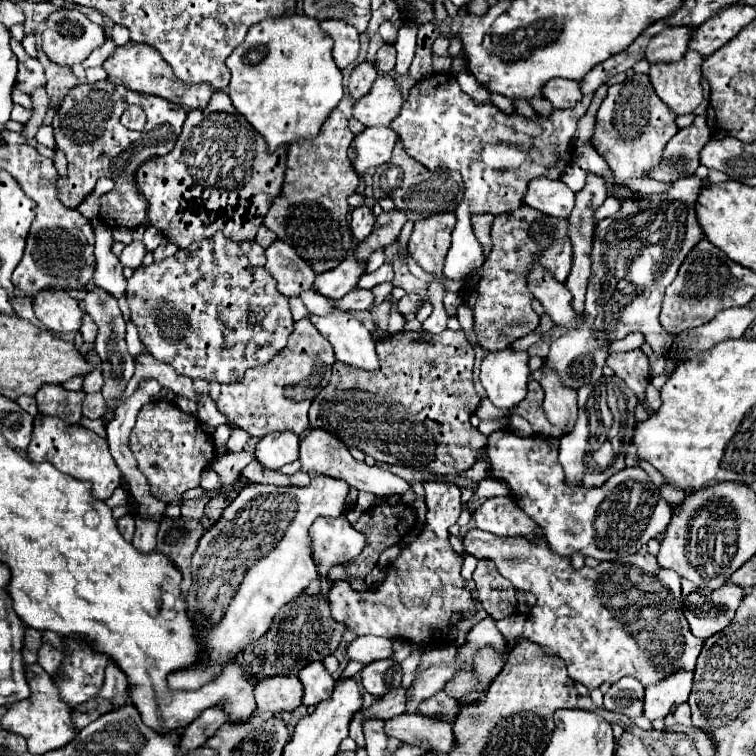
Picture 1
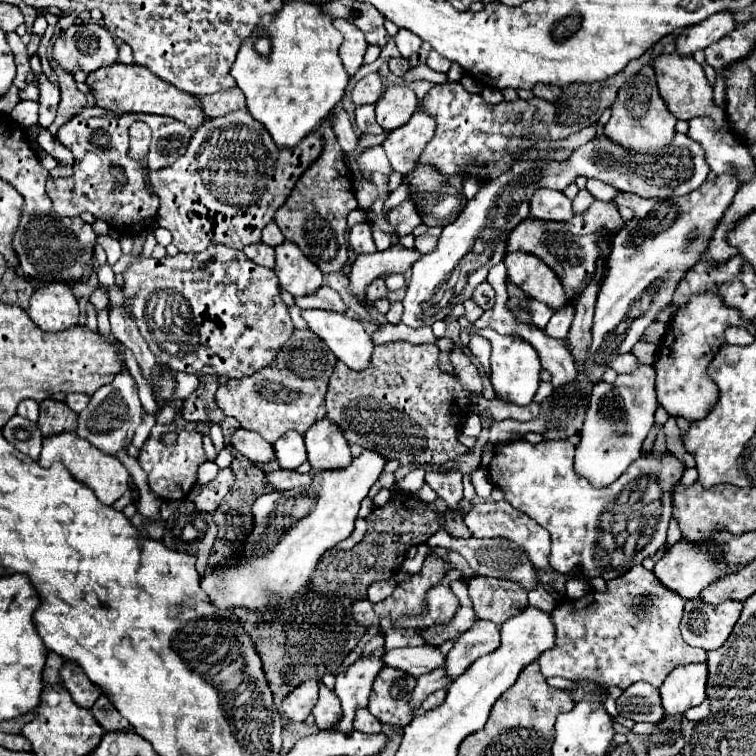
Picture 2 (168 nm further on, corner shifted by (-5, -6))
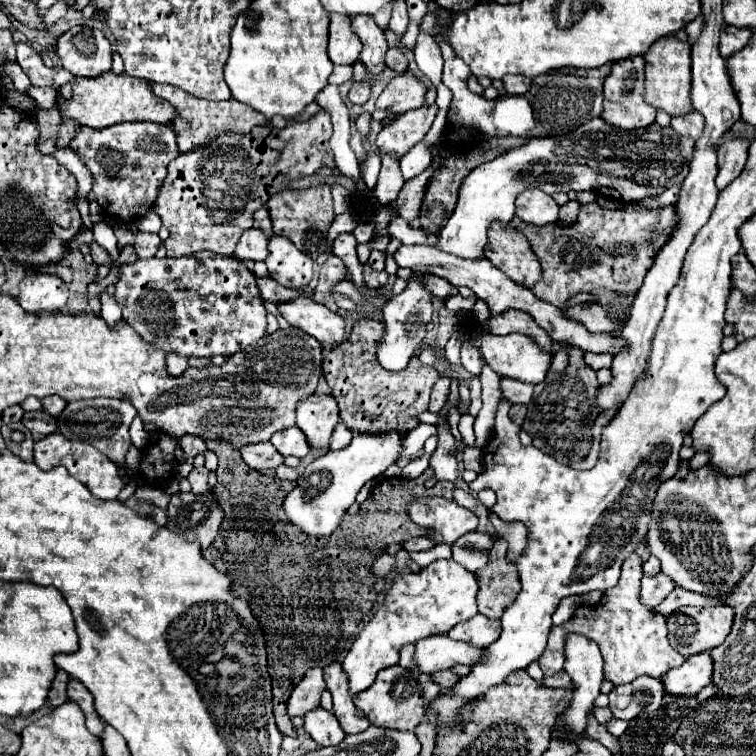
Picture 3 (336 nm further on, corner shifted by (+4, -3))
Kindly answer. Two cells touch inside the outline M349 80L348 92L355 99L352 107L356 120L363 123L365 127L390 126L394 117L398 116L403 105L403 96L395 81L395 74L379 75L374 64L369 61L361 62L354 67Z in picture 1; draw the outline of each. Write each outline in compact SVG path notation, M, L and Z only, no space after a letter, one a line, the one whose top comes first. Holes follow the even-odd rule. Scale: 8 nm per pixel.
M369 61L361 62L354 68L347 88L351 97L357 101L371 90L373 82L378 78L378 72L375 65Z
M395 74L379 75L368 94L355 102L352 116L365 127L390 126L400 113L403 99Z

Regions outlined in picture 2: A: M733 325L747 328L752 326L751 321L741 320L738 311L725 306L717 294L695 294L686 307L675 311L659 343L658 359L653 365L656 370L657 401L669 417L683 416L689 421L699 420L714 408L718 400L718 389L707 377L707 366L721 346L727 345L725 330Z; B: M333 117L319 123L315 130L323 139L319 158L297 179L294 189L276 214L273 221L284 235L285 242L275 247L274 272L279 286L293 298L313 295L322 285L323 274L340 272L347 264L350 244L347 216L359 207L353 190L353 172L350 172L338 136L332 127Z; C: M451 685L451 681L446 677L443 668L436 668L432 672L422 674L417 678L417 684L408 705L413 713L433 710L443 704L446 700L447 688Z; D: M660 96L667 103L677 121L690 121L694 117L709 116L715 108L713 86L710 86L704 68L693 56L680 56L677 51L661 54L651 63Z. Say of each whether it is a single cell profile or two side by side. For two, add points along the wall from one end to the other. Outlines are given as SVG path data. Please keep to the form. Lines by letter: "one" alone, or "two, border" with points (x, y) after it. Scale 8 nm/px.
A: one
B: two, border (285, 240), (291, 241), (323, 273)
C: two, border (446, 689), (436, 689), (430, 693), (421, 702), (420, 711)
D: one

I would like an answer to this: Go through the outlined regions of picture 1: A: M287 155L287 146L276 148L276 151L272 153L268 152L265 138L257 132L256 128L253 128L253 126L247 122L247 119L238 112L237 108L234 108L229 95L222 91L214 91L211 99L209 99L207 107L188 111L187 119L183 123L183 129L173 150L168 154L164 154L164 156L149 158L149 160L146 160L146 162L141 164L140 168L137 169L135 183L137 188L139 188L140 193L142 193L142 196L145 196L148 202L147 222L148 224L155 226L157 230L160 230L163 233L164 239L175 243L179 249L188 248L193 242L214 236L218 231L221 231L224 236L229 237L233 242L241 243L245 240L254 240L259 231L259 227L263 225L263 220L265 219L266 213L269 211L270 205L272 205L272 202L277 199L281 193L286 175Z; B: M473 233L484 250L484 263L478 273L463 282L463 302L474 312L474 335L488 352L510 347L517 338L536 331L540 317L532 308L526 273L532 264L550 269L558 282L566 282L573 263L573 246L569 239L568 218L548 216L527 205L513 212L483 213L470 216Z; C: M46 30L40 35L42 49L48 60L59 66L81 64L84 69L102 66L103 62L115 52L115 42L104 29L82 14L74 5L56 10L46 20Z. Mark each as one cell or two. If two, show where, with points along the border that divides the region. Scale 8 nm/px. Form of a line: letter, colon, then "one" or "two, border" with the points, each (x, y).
A: one
B: two, border (495, 214), (490, 230), (492, 246), (488, 256), (484, 259)
C: two, border (108, 34), (102, 44), (80, 63)

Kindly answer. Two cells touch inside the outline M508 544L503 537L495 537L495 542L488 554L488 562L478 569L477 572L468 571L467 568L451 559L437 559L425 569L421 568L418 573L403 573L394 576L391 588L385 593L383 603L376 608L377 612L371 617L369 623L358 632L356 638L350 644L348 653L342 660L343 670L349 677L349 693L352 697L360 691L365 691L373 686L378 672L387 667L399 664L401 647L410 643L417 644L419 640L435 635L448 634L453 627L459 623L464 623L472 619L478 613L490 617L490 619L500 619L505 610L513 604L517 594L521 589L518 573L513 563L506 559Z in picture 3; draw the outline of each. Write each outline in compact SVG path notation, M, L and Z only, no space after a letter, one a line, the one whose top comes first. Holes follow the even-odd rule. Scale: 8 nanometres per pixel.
M496 536L488 562L475 572L476 581L479 582L476 597L478 613L490 619L500 619L521 589L517 570L506 559L507 550L507 541Z
M437 559L418 573L394 576L393 584L385 593L383 603L369 623L358 632L342 660L343 670L349 677L352 697L373 686L378 672L399 664L401 647L435 635L448 634L453 627L478 614L476 602L479 582L475 572L451 559Z

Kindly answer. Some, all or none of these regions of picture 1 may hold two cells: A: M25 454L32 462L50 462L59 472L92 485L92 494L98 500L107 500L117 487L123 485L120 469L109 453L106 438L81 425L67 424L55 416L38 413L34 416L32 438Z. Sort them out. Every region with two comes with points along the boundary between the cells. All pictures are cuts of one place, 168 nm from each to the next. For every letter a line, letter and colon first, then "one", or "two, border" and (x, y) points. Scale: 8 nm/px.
A: one

